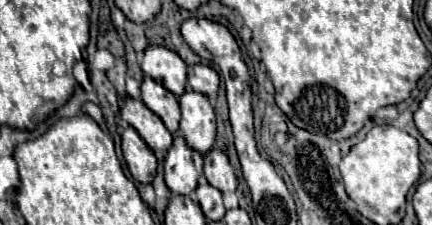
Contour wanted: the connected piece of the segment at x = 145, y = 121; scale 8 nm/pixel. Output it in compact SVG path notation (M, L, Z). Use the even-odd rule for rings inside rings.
M127 97L121 107L121 117L141 135L141 139L153 153L161 155L171 147L173 135L167 131L163 121L155 113L151 113L141 101Z

